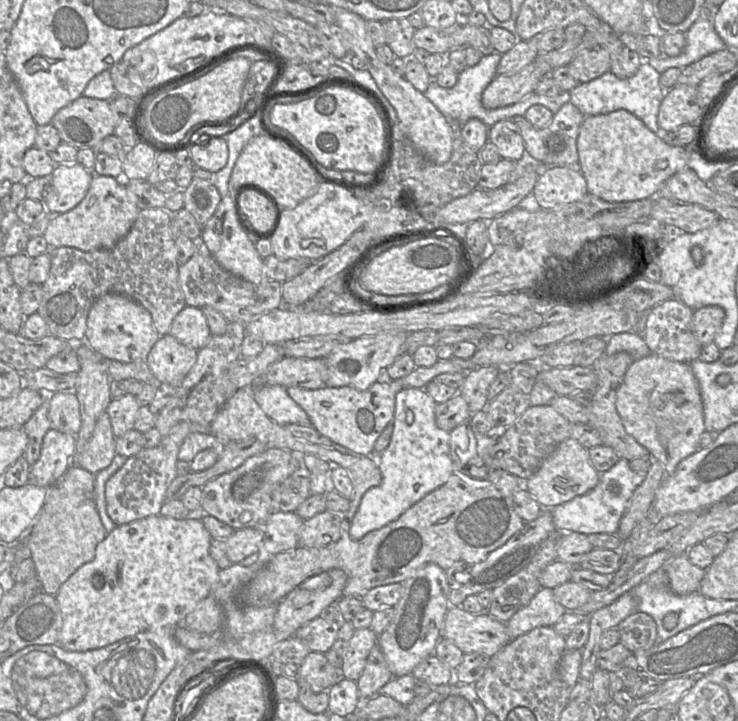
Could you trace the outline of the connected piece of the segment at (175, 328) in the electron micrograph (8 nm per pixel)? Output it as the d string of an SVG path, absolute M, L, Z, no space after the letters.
M189 305L175 316L168 334L195 350L202 348L212 336L202 309Z

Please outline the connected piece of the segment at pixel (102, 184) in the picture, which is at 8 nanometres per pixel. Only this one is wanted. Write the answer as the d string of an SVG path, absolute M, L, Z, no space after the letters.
M94 174L83 200L72 210L51 220L43 237L49 248L72 247L84 252L111 249L128 233L139 211L128 195L125 180Z

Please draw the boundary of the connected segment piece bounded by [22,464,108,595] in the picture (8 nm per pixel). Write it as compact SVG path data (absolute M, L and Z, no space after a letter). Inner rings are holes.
M70 464L64 475L49 487L41 512L28 534L22 537L30 549L42 591L56 595L71 575L95 558L96 547L107 534L96 507L95 475Z

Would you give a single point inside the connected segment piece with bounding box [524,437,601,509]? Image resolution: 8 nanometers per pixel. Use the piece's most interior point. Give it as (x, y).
(567, 472)

